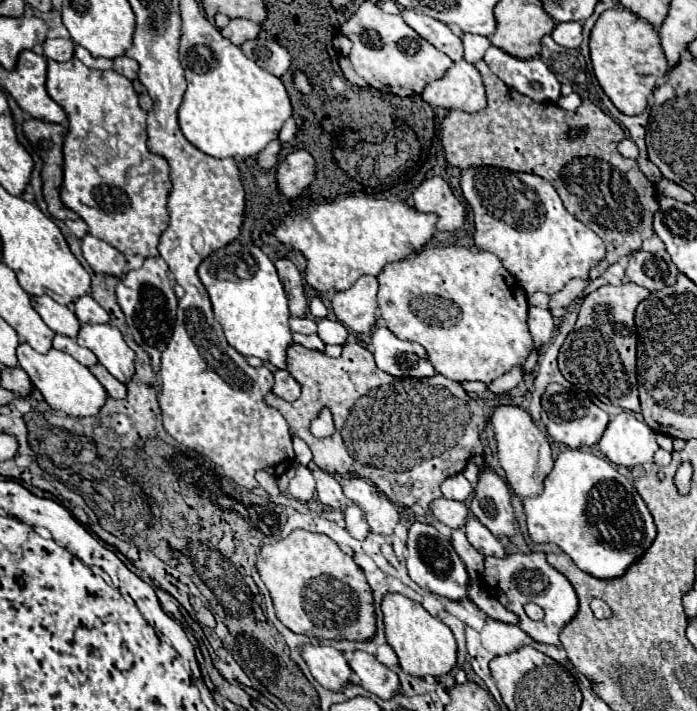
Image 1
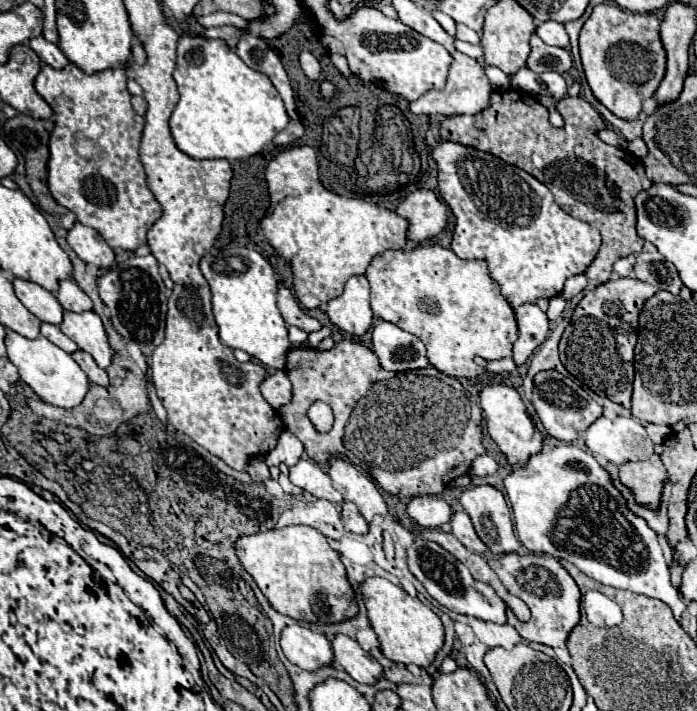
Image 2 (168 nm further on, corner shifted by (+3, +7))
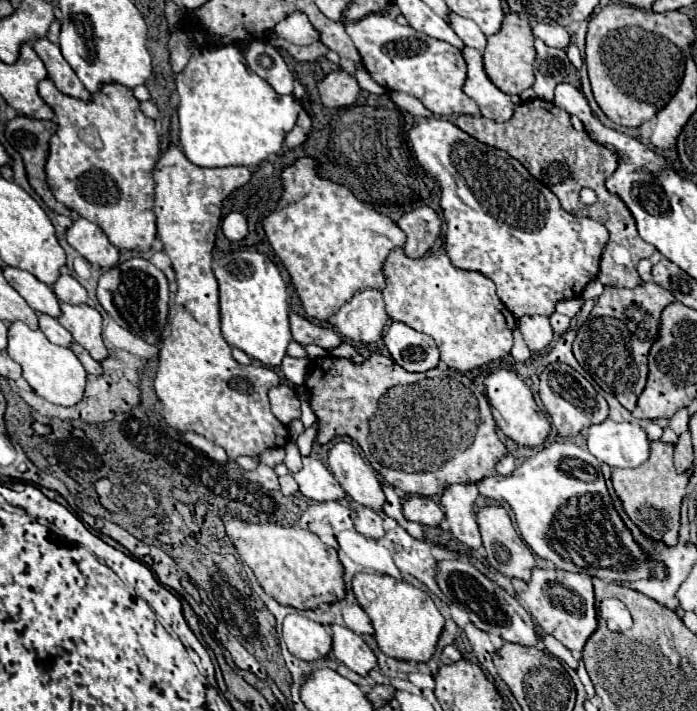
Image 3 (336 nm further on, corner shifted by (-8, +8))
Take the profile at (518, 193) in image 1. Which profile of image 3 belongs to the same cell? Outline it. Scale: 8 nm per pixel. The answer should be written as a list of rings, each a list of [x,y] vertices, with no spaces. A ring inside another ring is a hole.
[[[439,116],[419,120],[409,130],[409,140],[419,164],[441,184],[441,208],[447,224],[445,244],[451,262],[463,270],[477,270],[489,276],[497,284],[497,296],[513,316],[551,316],[559,300],[579,298],[587,282],[597,278],[601,252],[609,240],[607,228],[597,220],[565,212],[559,198],[533,178],[519,160],[471,138],[451,120]]]

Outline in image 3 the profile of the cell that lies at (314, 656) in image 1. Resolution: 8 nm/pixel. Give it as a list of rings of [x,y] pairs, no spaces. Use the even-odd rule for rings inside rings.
[[[289,614],[283,622],[283,640],[293,656],[305,662],[315,662],[329,656],[333,638],[323,624],[317,624],[301,614]]]

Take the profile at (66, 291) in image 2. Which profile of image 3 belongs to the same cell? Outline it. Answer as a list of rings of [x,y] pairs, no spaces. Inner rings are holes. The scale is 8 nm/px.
[[[63,268],[59,280],[53,284],[53,292],[61,302],[67,304],[85,304],[87,302],[87,290],[77,282],[77,278]]]

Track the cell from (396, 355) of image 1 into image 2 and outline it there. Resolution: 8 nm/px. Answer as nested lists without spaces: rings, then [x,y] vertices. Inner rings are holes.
[[[380,321],[372,329],[372,345],[386,371],[400,373],[428,367],[424,343],[388,321]]]

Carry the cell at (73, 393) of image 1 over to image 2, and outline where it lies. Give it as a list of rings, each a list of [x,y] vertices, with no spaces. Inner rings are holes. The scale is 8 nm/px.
[[[6,331],[6,355],[8,359],[18,367],[18,375],[20,379],[30,385],[30,389],[46,403],[56,405],[56,407],[64,407],[64,409],[72,409],[76,405],[82,403],[90,383],[86,373],[78,367],[78,363],[70,357],[70,353],[62,351],[60,347],[56,347],[54,343],[50,343],[46,337],[38,337],[38,339],[26,339],[22,335],[18,335],[16,331]]]

